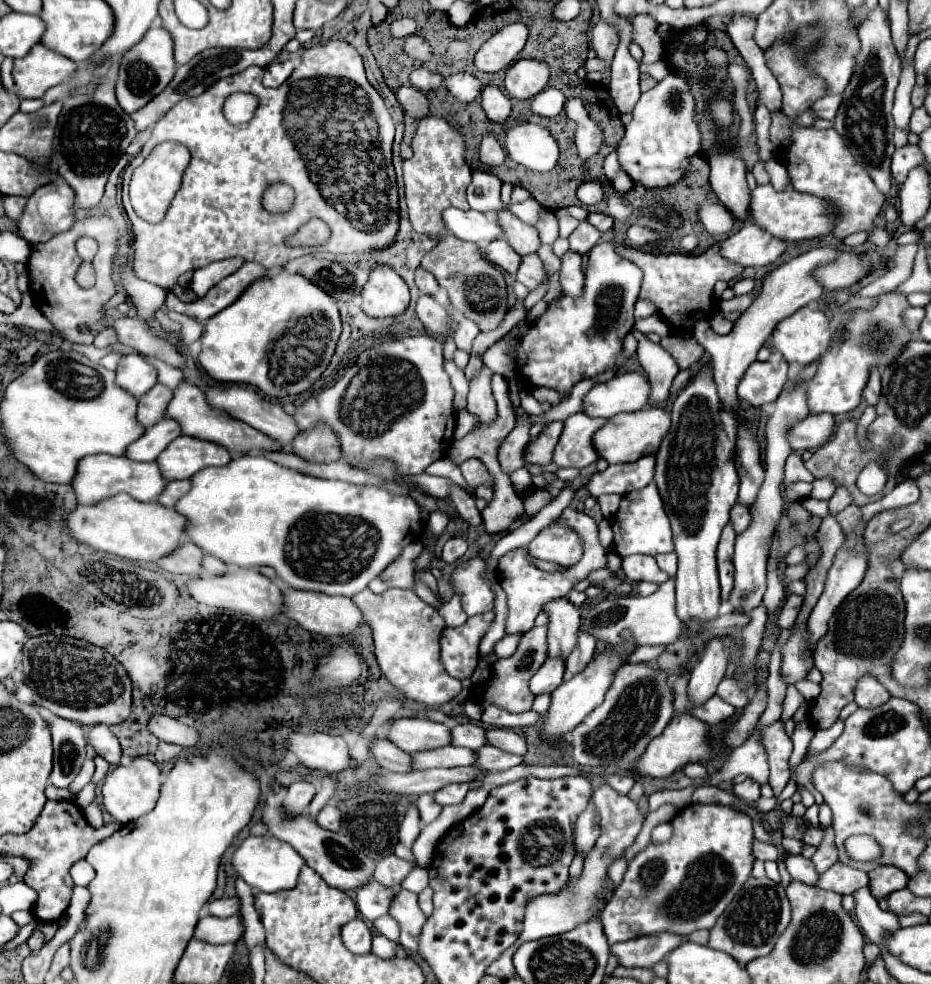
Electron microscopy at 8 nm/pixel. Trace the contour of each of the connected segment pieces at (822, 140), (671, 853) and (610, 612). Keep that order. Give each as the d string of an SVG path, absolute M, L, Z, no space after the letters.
M814 128L794 130L794 142L786 152L782 152L784 158L778 160L786 166L796 190L828 198L840 208L842 218L838 218L836 228L832 232L836 238L844 240L848 234L864 230L868 232L870 242L883 249L888 244L890 236L886 234L886 230L876 226L876 218L886 202L886 196L874 186L870 174L866 174L866 168L854 160L842 138L832 134L834 134L832 130L814 130Z
M690 804L674 816L672 826L674 834L670 842L648 844L640 854L636 854L636 858L628 864L622 884L606 902L602 910L602 926L610 946L662 930L686 936L700 928L712 928L716 918L726 910L726 906L750 878L754 862L754 830L752 820L744 812L720 804Z
M675 579L668 580L660 586L658 592L652 596L622 596L622 598L606 598L586 608L586 616L582 618L582 628L594 638L604 640L606 644L620 642L620 632L624 628L632 630L634 638L638 638L638 644L672 644L682 634L682 622L676 616Z

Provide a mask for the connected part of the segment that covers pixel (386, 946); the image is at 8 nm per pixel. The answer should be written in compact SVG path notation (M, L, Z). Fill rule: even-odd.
M374 934L372 936L372 952L382 956L382 958L392 958L394 956L394 942L390 942L388 938L384 938L382 934Z

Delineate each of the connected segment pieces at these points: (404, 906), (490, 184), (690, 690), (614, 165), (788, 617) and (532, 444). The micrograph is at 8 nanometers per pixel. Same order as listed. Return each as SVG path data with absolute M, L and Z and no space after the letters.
M400 890L390 906L390 916L394 916L400 924L400 944L418 956L420 954L418 952L418 944L420 944L418 936L428 918L420 910L416 894L408 892L408 890Z
M472 172L472 182L468 186L468 204L470 208L484 214L498 214L506 206L500 200L502 182L488 172Z
M712 640L704 650L702 658L698 660L698 664L692 668L690 684L686 688L688 694L686 712L690 712L692 706L702 706L716 694L716 688L726 674L726 666L728 662L724 646L718 640Z
M614 150L614 152L610 152L610 154L606 156L606 160L604 160L604 172L606 172L606 178L612 180L614 174L618 172L618 168L620 168L620 164L618 164L618 154L616 154L616 150Z
M788 594L784 606L782 606L782 612L780 612L780 618L778 618L778 626L780 628L790 628L800 612L800 606L802 606L804 598L802 596L796 596L796 594Z
M550 422L544 426L544 430L538 434L538 438L532 438L526 446L526 454L524 454L524 462L530 464L540 464L546 466L552 462L552 452L554 446L560 438L562 432L562 422Z

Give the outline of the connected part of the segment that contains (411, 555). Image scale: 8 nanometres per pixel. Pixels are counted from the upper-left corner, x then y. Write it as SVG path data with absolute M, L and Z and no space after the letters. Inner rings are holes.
M412 542L408 544L402 554L378 576L374 578L368 588L376 594L382 594L388 588L414 588L414 562L420 558L424 546L422 542Z

